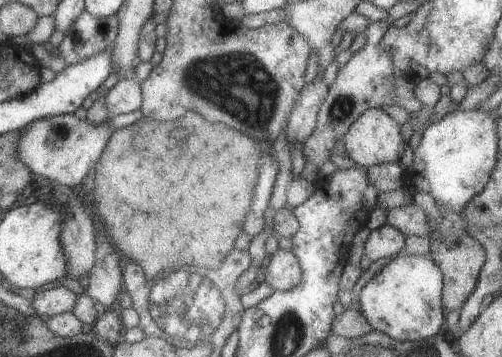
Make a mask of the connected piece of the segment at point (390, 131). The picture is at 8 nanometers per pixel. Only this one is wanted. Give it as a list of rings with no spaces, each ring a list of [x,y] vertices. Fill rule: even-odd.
[[[370,108],[360,114],[354,123],[345,131],[340,141],[343,142],[348,157],[358,166],[373,166],[398,162],[406,143],[400,136],[400,126],[384,110]]]

